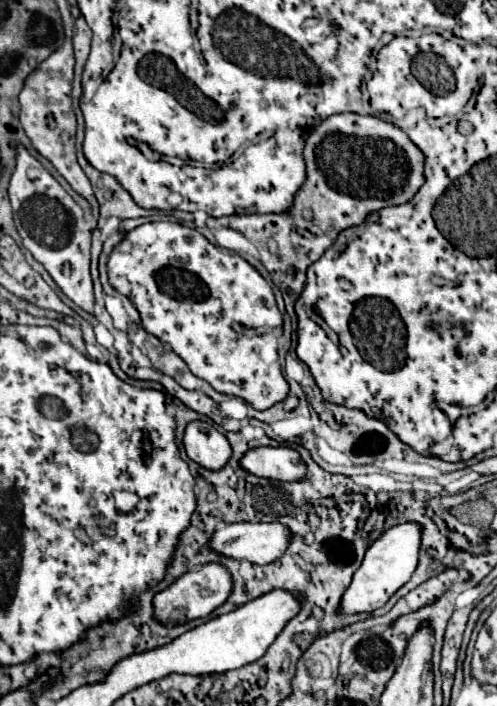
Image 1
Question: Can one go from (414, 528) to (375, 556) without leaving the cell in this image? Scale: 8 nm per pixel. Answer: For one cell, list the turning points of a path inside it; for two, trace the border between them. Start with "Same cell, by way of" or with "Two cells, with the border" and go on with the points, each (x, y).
Same cell, by way of (394, 549)

